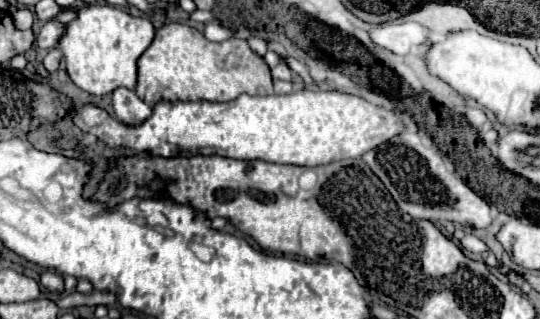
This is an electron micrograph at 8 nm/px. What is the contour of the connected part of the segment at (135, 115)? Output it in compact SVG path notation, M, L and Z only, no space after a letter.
M116 88L112 92L112 106L114 106L114 114L120 122L136 126L138 122L144 122L150 116L150 106L144 104L134 90L128 88Z

